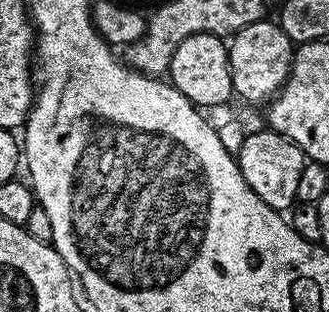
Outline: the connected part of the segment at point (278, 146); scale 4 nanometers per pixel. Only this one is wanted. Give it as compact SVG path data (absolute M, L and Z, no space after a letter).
M262 128L254 134L253 131L246 133L243 148L239 148L235 157L243 180L247 180L251 192L255 192L255 196L259 196L263 204L278 212L292 211L297 202L295 191L299 176L307 161L305 154L294 142L287 140L279 132Z

